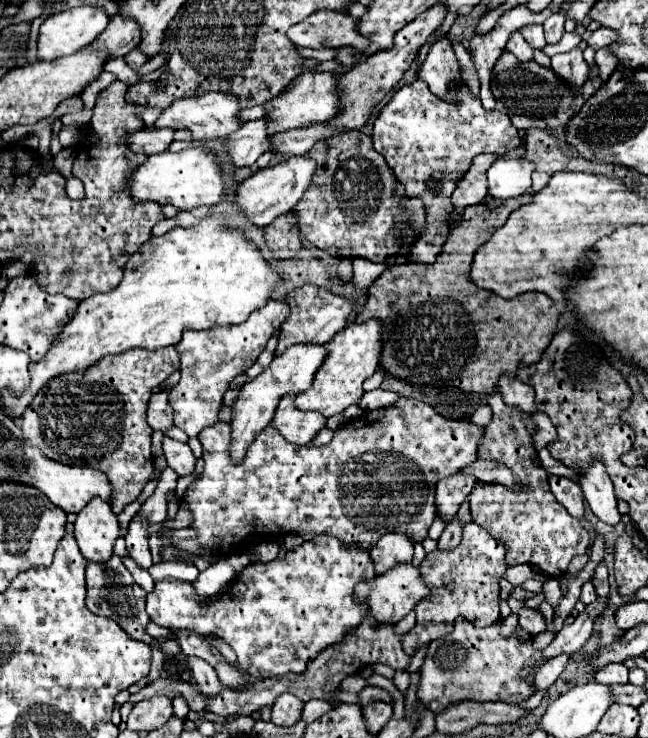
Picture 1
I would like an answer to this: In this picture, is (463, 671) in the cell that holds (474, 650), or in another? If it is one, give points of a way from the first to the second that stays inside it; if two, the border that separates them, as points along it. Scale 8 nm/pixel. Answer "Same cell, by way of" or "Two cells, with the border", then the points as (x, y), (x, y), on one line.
Same cell, by way of (471, 662)

